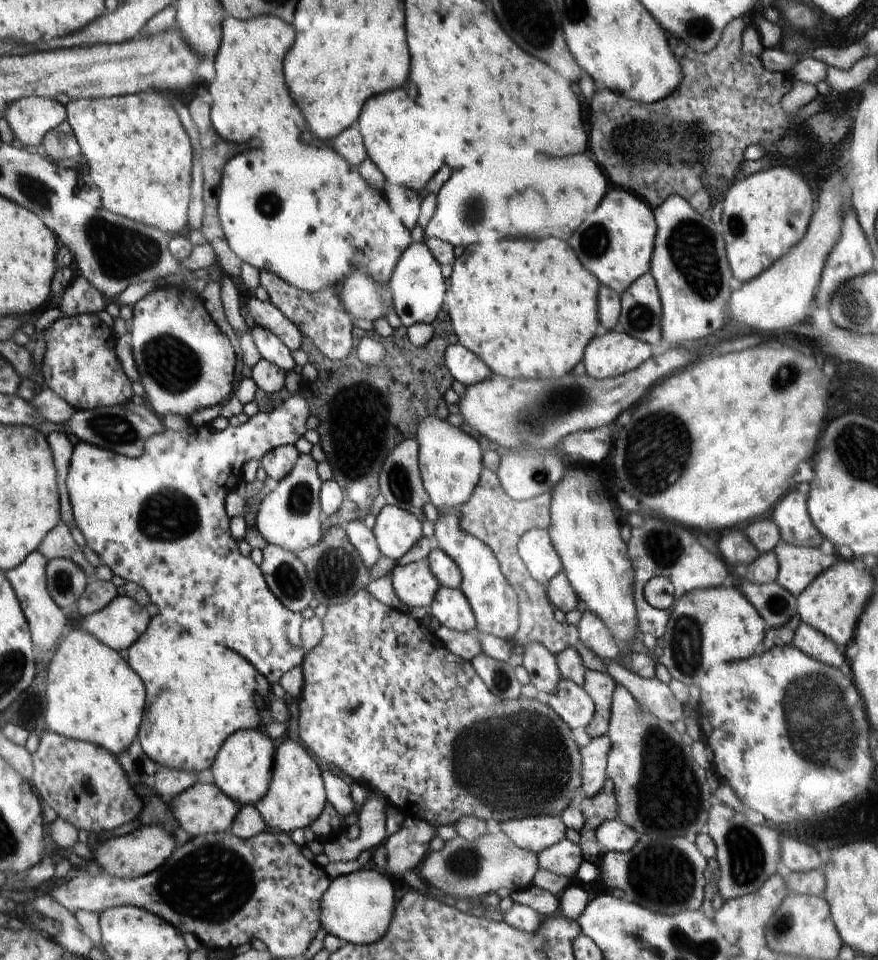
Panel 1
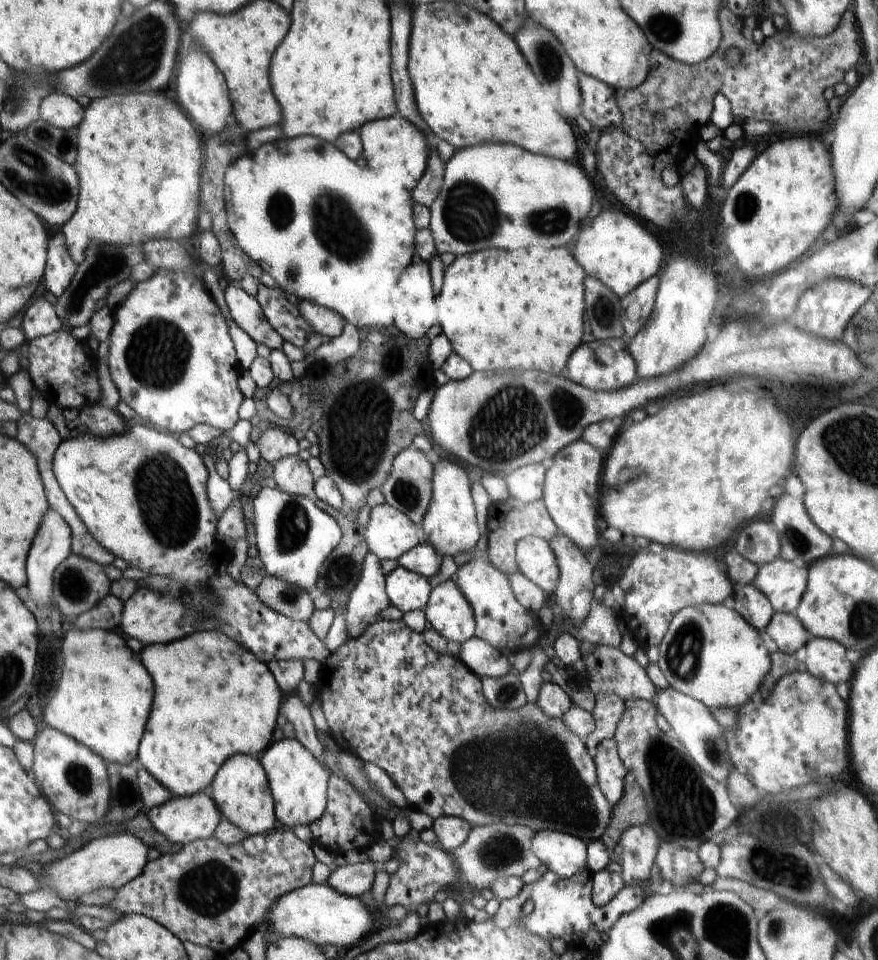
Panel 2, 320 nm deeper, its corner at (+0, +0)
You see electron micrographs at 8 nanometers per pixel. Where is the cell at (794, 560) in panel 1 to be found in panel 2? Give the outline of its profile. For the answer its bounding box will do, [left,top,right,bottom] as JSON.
[753,559,808,615]

